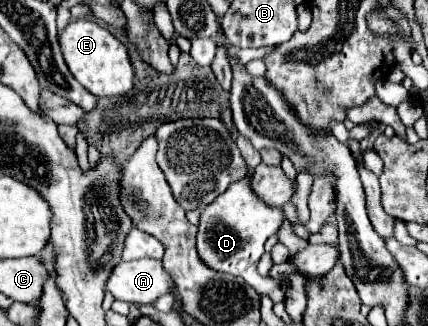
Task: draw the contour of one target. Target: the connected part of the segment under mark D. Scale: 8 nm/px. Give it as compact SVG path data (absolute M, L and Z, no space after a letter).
M250 176L230 184L226 192L218 196L212 204L208 204L202 210L200 224L198 224L198 238L196 238L196 248L204 264L218 272L228 272L234 276L244 278L256 292L268 294L272 302L282 302L286 294L286 284L282 290L282 282L272 282L264 280L260 274L256 274L256 264L260 256L264 254L264 242L278 234L284 222L284 210L278 206L268 206L262 202L256 192L250 186Z

